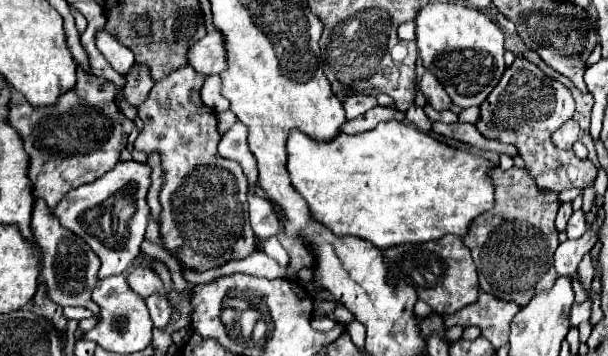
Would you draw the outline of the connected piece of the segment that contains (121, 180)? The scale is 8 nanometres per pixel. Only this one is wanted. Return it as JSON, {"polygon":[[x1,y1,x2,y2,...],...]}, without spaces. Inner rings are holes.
{"polygon":[[128,161,128,163,116,163,116,167,112,171,108,171,104,177,86,183,78,189,72,189,66,197,62,197,62,201,52,209,52,213,58,217,60,225,70,229,72,233,76,233,78,237,82,237,92,249,94,253,100,257,102,267,98,271,100,279,118,275,122,271,126,271,134,257,140,253,140,243,144,241,144,231,146,231,146,219,148,219,148,203,146,203,146,193,150,187,150,167,136,163,136,161],[116,193,128,193,134,201,134,213,126,225,126,229,102,229,102,225,98,223,100,213,104,207,104,203,116,195],[96,211,96,213,90,213],[116,231,116,233,112,233]]}

